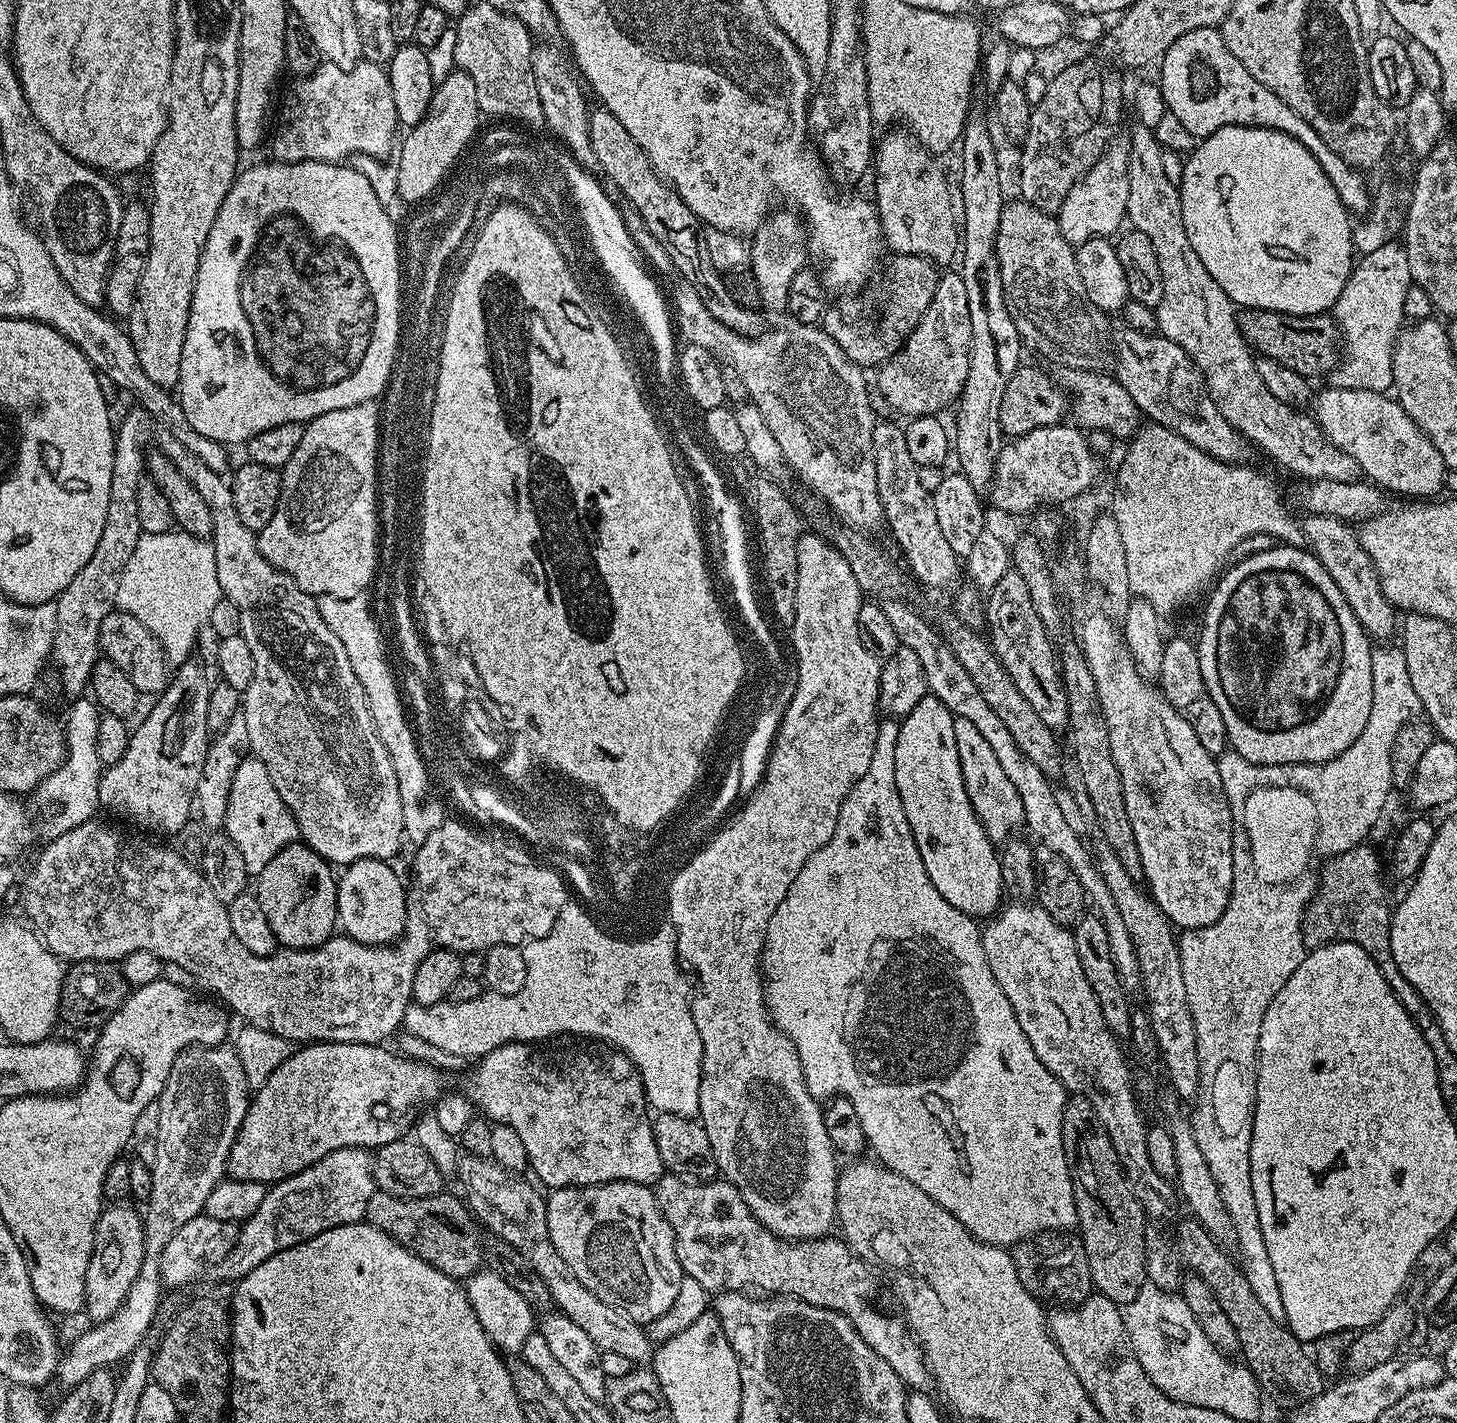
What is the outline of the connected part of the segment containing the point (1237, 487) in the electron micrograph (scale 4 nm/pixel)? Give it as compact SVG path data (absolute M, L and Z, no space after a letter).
M1155 422L1145 423L1127 441L1125 448L1128 449L1116 472L1111 511L1122 533L1122 547L1126 549L1126 574L1130 574L1133 595L1150 602L1161 617L1168 618L1171 612L1190 603L1203 590L1204 583L1208 579L1211 581L1225 567L1224 559L1228 555L1231 557L1246 538L1265 535L1288 546L1301 543L1301 525L1280 505L1274 493L1268 492L1264 496L1268 480L1248 468L1252 466L1224 464L1215 460L1177 432Z

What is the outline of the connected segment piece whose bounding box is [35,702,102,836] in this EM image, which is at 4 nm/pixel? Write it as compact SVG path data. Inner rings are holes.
M95 703L76 704L72 713L66 719L66 739L68 742L68 757L64 759L64 765L54 770L37 786L35 795L41 796L48 804L60 804L60 813L49 822L49 833L52 836L60 836L63 832L69 832L74 826L85 824L93 819L98 812L98 782L102 771L100 764L100 752L96 749L96 739L100 736L100 720Z

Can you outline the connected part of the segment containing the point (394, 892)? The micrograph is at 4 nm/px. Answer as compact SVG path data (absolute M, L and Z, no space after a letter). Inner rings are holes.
M355 860L339 873L336 918L343 935L377 946L392 946L399 940L408 917L408 898L405 881L400 881L392 866L387 860Z

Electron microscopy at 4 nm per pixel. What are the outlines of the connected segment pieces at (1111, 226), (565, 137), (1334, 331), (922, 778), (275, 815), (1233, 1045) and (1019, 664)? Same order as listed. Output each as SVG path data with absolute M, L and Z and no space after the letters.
M1120 143L1107 148L1103 158L1094 162L1092 169L1066 194L1058 219L1068 244L1079 246L1087 240L1108 238L1121 231L1120 223L1125 223L1128 214L1126 198L1130 198L1130 148L1127 143Z
M550 42L535 45L530 55L530 71L539 94L539 101L542 102L545 125L548 124L549 128L561 139L558 140L565 149L580 165L585 169L594 170L599 167L599 164L589 136L590 108L589 105L586 106L577 75L567 63L569 64L567 55L565 53L563 55L556 47L550 45Z
M1245 308L1239 313L1238 323L1249 348L1305 378L1331 373L1342 359L1342 331L1331 315L1295 316L1274 310Z
M931 694L924 696L918 706L903 713L899 721L898 746L894 746L894 778L902 798L902 810L906 810L906 822L910 822L910 830L914 834L914 842L918 842L918 854L922 854L930 882L934 882L938 894L942 894L950 906L973 918L987 918L1001 907L1000 892L1002 896L1005 891L1004 875L1000 873L997 845L988 836L967 797L954 738L955 720L952 712Z
M245 756L238 770L234 770L223 831L232 839L234 846L238 846L249 874L259 874L266 862L270 862L270 858L277 856L287 844L297 843L296 820L286 802L282 802L278 790L274 790L274 782L270 782L270 774L266 774L266 766L262 766L257 756Z
M1388 646L1373 647L1372 657L1370 658L1370 678L1374 678L1374 702L1370 706L1370 718L1366 722L1366 730L1362 730L1362 734L1358 734L1358 738L1354 738L1354 742L1346 750L1342 750L1342 754L1338 754L1338 758L1334 758L1325 764L1251 764L1249 760L1242 758L1238 753L1231 750L1226 750L1219 756L1216 761L1218 774L1222 778L1224 796L1232 806L1234 878L1232 879L1232 893L1228 899L1228 904L1236 904L1236 900L1240 900L1240 902L1246 900L1246 892L1250 892L1250 896L1252 896L1252 888L1254 888L1254 890L1258 890L1260 898L1270 900L1270 904L1276 906L1276 908L1272 908L1274 912L1250 912L1250 910L1244 910L1244 914L1226 914L1224 912L1210 926L1190 928L1181 931L1178 936L1180 961L1182 962L1182 982L1186 982L1186 1002L1190 1002L1190 1014L1194 1018L1194 1030L1196 1031L1196 1041L1198 1042L1198 1058L1200 1059L1200 1091L1194 1101L1196 1109L1190 1112L1194 1138L1197 1139L1198 1149L1202 1152L1202 1158L1206 1158L1206 1166L1210 1166L1210 1174L1218 1186L1218 1194L1232 1219L1232 1225L1236 1231L1236 1244L1238 1249L1240 1248L1241 1254L1244 1255L1242 1271L1248 1277L1250 1286L1256 1289L1262 1306L1266 1306L1266 1310L1270 1310L1270 1318L1281 1322L1286 1321L1286 1309L1282 1307L1282 1294L1278 1291L1278 1278L1274 1278L1274 1266L1270 1266L1270 1258L1266 1254L1266 1242L1262 1238L1262 1226L1258 1226L1258 1206L1254 1206L1254 1194L1252 1193L1252 1183L1250 1182L1250 1142L1252 1141L1252 1119L1256 1109L1256 1051L1258 1050L1258 1034L1262 1030L1262 1018L1266 1014L1274 994L1278 994L1278 990L1282 990L1282 986L1286 986L1286 978L1290 978L1290 974L1294 974L1294 970L1298 970L1298 966L1304 961L1306 955L1306 945L1304 936L1300 932L1300 925L1304 919L1304 909L1308 907L1308 902L1296 900L1298 898L1298 890L1306 890L1300 896L1311 900L1312 895L1316 892L1316 885L1318 883L1317 873L1315 871L1308 872L1312 868L1312 863L1315 860L1323 862L1329 856L1338 856L1341 852L1363 845L1367 841L1364 839L1367 838L1368 831L1379 822L1380 811L1383 810L1384 803L1388 800L1388 795L1394 792L1392 782L1392 747L1394 746L1394 738L1398 738L1398 730L1402 730L1402 726L1406 726L1411 720L1417 719L1422 712L1418 694L1410 683L1410 670L1406 670L1406 654L1403 647L1384 647Z
M1009 570L991 587L989 594L991 596L986 600L984 609L991 648L1044 724L1060 732L1069 725L1069 700L1060 674L1059 653L1053 637L1034 609L1024 578L1015 570Z

